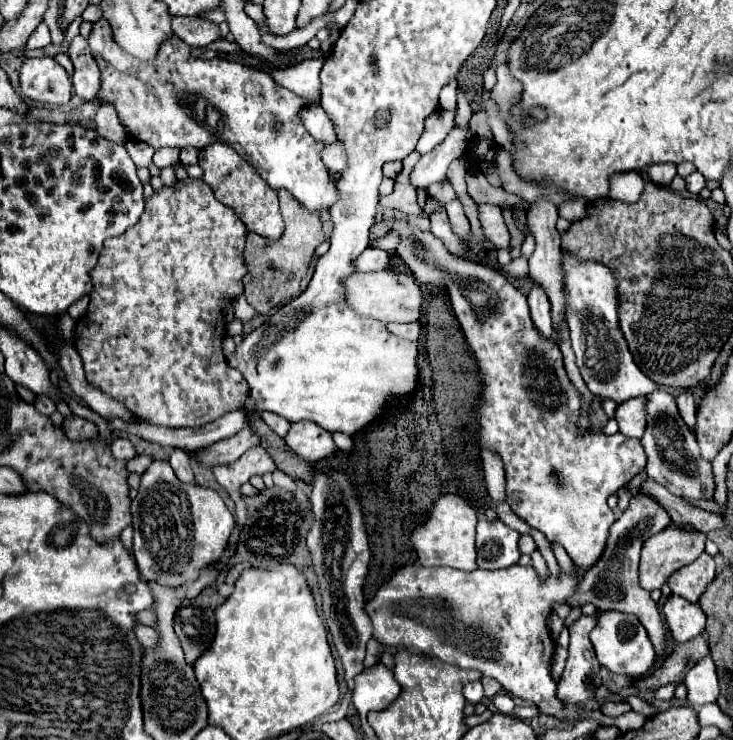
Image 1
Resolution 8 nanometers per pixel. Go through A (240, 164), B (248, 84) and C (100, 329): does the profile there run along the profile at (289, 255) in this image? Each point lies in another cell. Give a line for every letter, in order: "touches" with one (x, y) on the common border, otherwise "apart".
A: touches (282, 220)
B: touches (297, 202)
C: touches (245, 264)

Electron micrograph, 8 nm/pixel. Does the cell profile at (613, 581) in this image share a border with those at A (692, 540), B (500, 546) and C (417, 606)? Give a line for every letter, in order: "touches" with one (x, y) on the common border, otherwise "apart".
A: touches (640, 557)
B: apart
C: touches (574, 591)

